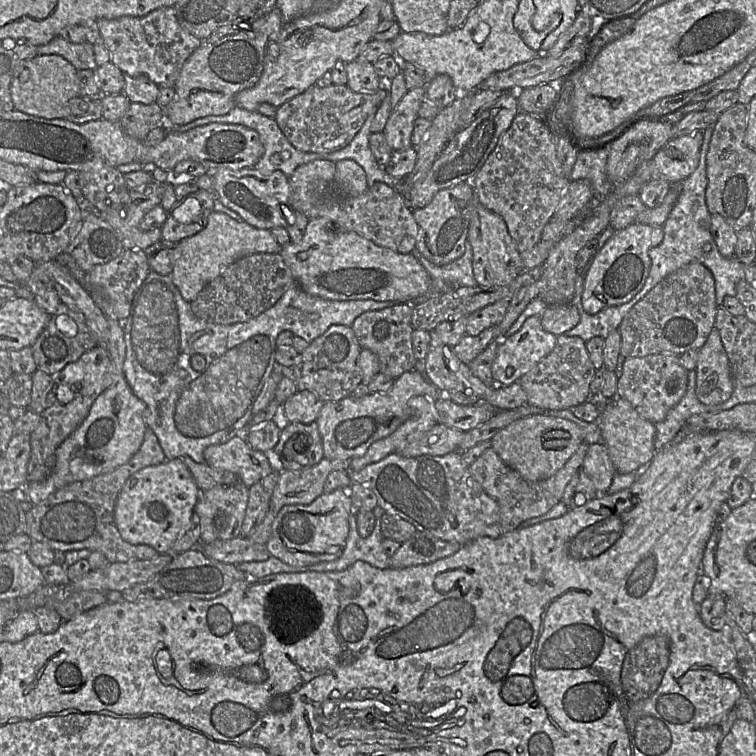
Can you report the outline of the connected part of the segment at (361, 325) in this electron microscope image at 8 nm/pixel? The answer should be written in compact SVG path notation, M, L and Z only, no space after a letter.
M398 303L381 310L373 310L359 315L352 324L354 334L362 349L372 351L378 358L380 373L397 379L404 372L415 369L417 359L413 353L411 324L413 306Z

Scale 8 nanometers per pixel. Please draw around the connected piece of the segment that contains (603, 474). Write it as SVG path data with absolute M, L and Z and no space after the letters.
M604 444L588 445L581 470L591 479L599 494L607 492L616 474Z

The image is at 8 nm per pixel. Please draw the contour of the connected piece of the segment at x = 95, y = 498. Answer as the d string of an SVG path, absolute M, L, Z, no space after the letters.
M147 426L140 449L128 462L105 474L65 485L26 512L26 534L34 541L47 544L53 550L67 552L88 549L101 552L110 563L157 557L159 553L153 547L131 544L121 537L115 523L115 506L125 482L132 474L165 461L166 457L157 436Z

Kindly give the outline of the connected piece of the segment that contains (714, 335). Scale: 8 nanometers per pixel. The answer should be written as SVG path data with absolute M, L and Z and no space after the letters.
M713 329L705 344L698 349L695 372L695 395L704 405L727 401L734 390L729 360L720 334Z

